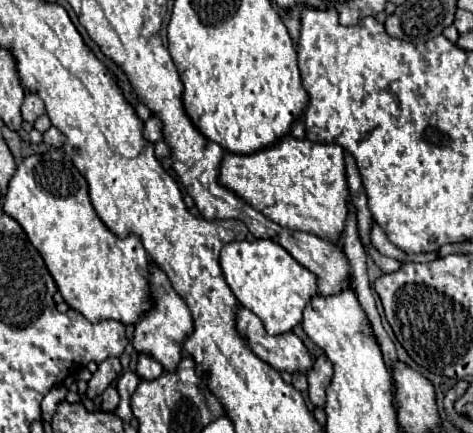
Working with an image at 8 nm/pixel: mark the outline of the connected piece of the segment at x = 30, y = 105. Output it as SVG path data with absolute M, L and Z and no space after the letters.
M27 94L21 106L21 116L25 122L35 122L41 114L45 112L45 104L41 102L41 98L37 94Z

